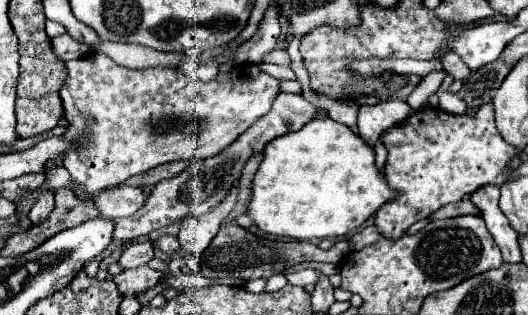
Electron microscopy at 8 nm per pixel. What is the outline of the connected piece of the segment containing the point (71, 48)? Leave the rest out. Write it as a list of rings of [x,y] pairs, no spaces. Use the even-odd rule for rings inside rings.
[[[68,33],[58,35],[58,37],[50,39],[50,41],[52,41],[52,49],[54,49],[54,53],[56,53],[62,61],[80,59],[80,57],[84,57],[84,55],[90,53],[88,45],[80,45],[80,41],[72,39]]]

